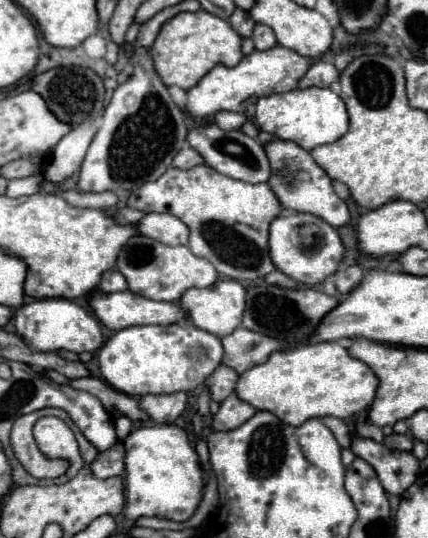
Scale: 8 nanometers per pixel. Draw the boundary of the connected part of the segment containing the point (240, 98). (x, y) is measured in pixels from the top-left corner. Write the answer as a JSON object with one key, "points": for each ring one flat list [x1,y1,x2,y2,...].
{"points":[[277,44,277,46,273,46,269,50,263,50,263,52,253,50,249,56,243,56,241,62,235,68,227,68,223,64,217,64,209,74,205,74,201,78,201,82,195,88,189,90,187,112,193,118,201,120,201,118,213,116,217,110,245,112,245,108,249,104,249,98,251,98,251,102,255,102,261,96,295,90,297,84,299,84,299,88,309,88,309,86,329,88,333,82,339,80,339,70,335,68,335,64,331,60,327,60,327,62,323,62,323,60,317,62,317,60,319,58,301,56,295,50,289,50,289,48]]}

